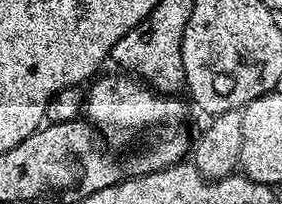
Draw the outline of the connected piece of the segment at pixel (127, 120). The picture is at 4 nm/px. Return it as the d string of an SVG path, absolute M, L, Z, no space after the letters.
M128 73L116 74L102 74L88 84L83 115L94 127L110 133L109 131L141 131L144 127L164 129L184 124L181 123L185 119L184 98L158 95L138 78Z

